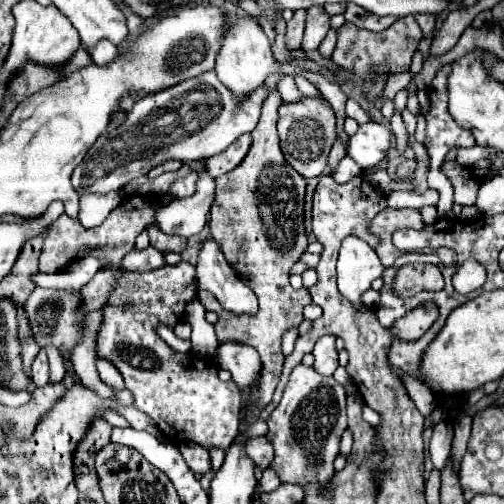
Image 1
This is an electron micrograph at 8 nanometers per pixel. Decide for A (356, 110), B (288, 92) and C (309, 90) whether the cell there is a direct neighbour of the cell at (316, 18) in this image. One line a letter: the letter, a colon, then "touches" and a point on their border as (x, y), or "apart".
A: apart
B: apart
C: apart

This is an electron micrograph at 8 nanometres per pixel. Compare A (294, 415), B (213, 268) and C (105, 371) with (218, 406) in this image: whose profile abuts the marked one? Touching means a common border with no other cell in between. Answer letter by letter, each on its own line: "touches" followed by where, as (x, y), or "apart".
A: apart
B: touches (195, 279)
C: touches (116, 368)

